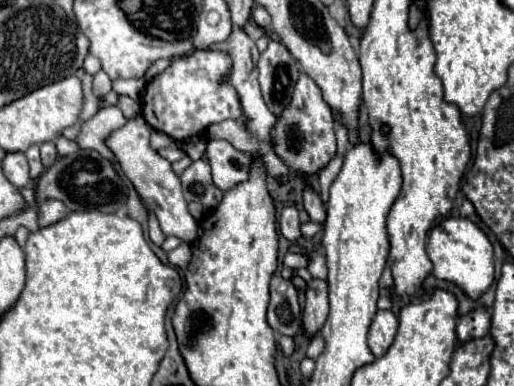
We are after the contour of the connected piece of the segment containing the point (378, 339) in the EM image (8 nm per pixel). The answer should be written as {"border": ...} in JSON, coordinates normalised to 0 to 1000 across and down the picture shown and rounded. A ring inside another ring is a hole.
{"border":[[[733,806],[718,852],[718,904],[730,925],[745,925],[772,868],[772,816],[765,806]]]}

